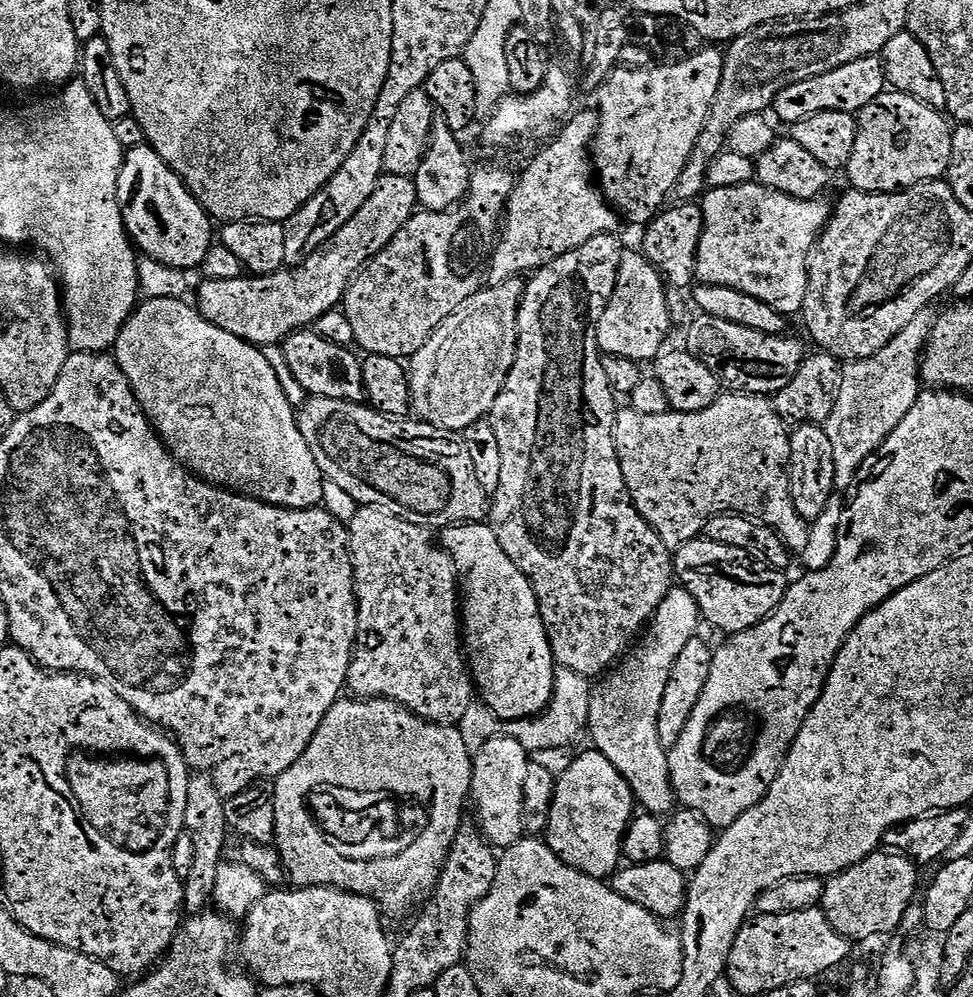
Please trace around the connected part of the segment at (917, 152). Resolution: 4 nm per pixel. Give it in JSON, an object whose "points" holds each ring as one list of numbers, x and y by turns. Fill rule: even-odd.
{"points":[[885,90,858,113,854,154,848,163,846,175,852,179,851,187,857,192,898,192,939,181,947,173,951,153,952,128,937,109,918,102,912,96]]}

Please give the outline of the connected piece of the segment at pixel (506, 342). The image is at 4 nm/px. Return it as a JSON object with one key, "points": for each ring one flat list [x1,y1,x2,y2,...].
{"points":[[487,290,477,292,463,308,438,325,410,358,412,369,406,372,410,408,433,430,444,434,463,433,491,413,498,394,504,389,518,345,512,337,509,317,507,320,491,304,492,296]]}

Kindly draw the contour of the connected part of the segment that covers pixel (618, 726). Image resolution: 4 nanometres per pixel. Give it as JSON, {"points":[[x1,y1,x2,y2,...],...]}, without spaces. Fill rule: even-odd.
{"points":[[679,586,673,587,660,604,650,627,643,633,639,641,640,649,623,661,624,668,617,667,607,677,609,680,600,689,597,687,593,691,587,731,592,732,592,740,596,743,593,744,595,751,602,753,621,775,625,776,628,772,622,770,624,762,642,760,642,754,652,754,652,748,666,750,656,729,658,710,668,679,672,676,674,662,678,654,686,650,686,642,697,635,696,623,701,623,701,620,700,608,690,593],[642,744,646,744,648,752,644,752]]}

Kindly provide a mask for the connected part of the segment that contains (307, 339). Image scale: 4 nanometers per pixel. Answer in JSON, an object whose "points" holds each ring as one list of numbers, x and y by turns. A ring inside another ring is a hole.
{"points":[[316,330,293,332,282,342,288,372,296,379,297,386,308,396,359,401,365,393,361,361,356,361,354,353,343,352,338,345,331,344,326,337,312,331]]}

